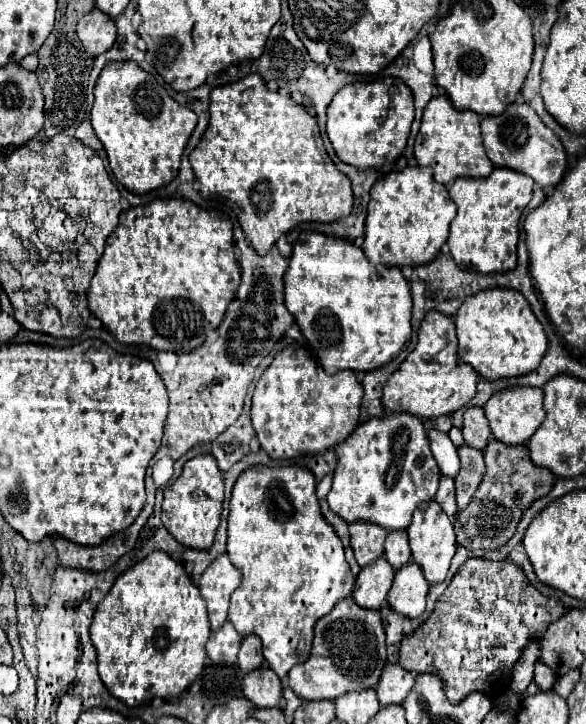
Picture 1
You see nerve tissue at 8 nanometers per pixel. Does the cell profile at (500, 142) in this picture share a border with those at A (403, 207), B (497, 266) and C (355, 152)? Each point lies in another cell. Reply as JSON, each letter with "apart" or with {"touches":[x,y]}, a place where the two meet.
{"A":"apart","B":{"touches":[519,172]},"C":"apart"}

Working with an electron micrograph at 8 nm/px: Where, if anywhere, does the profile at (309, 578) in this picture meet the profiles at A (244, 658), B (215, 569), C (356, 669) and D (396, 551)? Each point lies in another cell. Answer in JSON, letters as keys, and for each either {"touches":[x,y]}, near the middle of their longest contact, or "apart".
{"A":{"touches":[260,643]},"B":{"touches":[239,583]},"C":{"touches":[313,634]},"D":"apart"}

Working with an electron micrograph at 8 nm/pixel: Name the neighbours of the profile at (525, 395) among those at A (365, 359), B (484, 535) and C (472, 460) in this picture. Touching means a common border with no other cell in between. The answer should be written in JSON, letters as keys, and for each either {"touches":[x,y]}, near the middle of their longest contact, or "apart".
{"A":"apart","B":{"touches":[508,444]},"C":"apart"}

